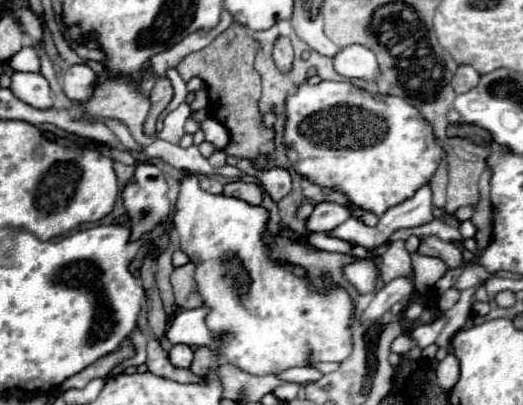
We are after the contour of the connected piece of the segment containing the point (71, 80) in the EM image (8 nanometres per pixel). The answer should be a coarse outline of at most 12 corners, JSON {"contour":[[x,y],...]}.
{"contour":[[73,65],[65,73],[63,91],[85,103],[93,93],[95,71]]}

